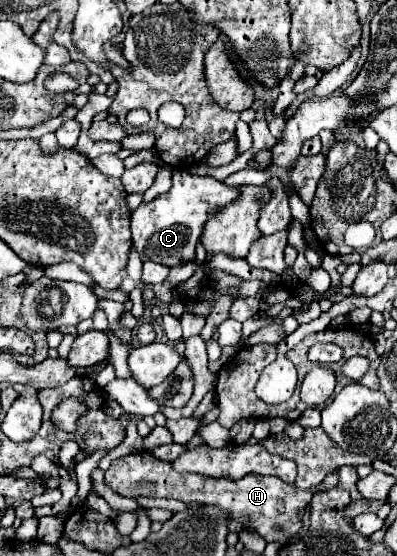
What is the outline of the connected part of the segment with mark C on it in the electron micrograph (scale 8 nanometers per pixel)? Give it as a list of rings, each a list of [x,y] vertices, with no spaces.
[[[174,169],[172,189],[156,197],[152,203],[142,203],[132,213],[132,241],[142,261],[154,261],[166,267],[180,267],[194,261],[196,243],[204,233],[204,225],[218,209],[240,199],[240,185],[226,185],[214,177],[192,175],[188,169]]]

